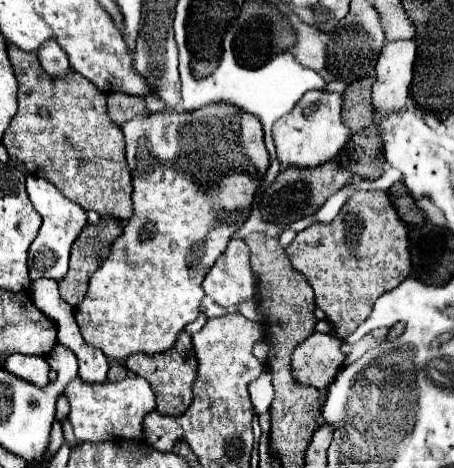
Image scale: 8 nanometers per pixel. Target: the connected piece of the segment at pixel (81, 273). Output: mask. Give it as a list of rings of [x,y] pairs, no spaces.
[[[107,215],[107,217],[101,217],[99,223],[87,223],[83,227],[83,231],[79,233],[73,249],[71,249],[71,263],[69,263],[69,271],[67,275],[59,281],[59,293],[63,297],[63,301],[67,301],[69,305],[77,307],[83,297],[85,297],[85,291],[87,291],[87,283],[89,283],[89,277],[97,271],[97,267],[101,265],[101,261],[109,255],[111,251],[111,245],[113,241],[123,233],[123,227],[121,227],[121,221],[113,215]]]

